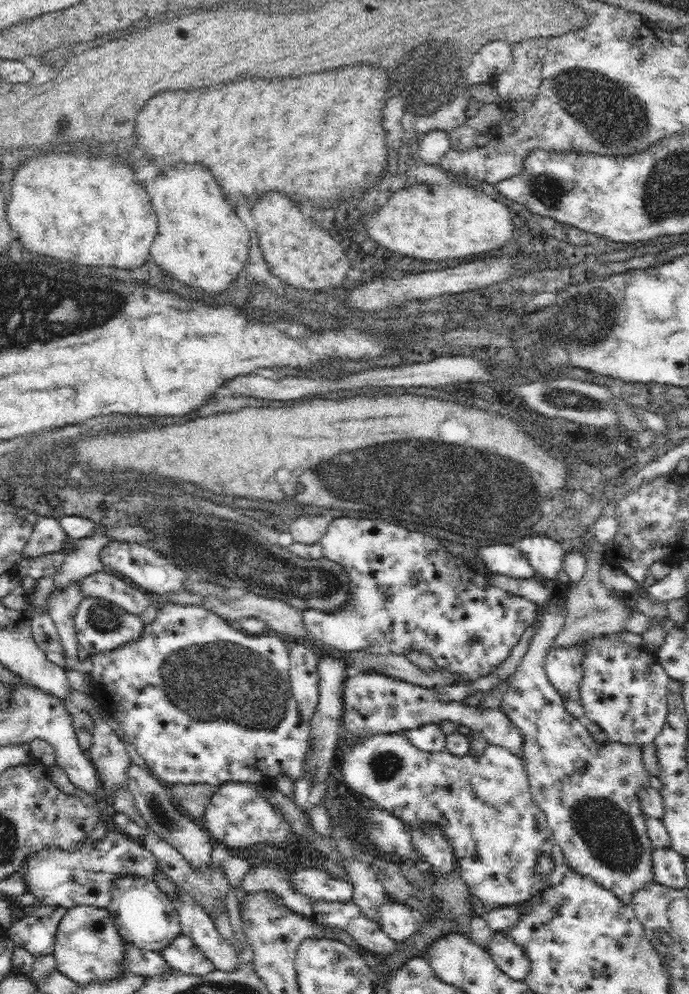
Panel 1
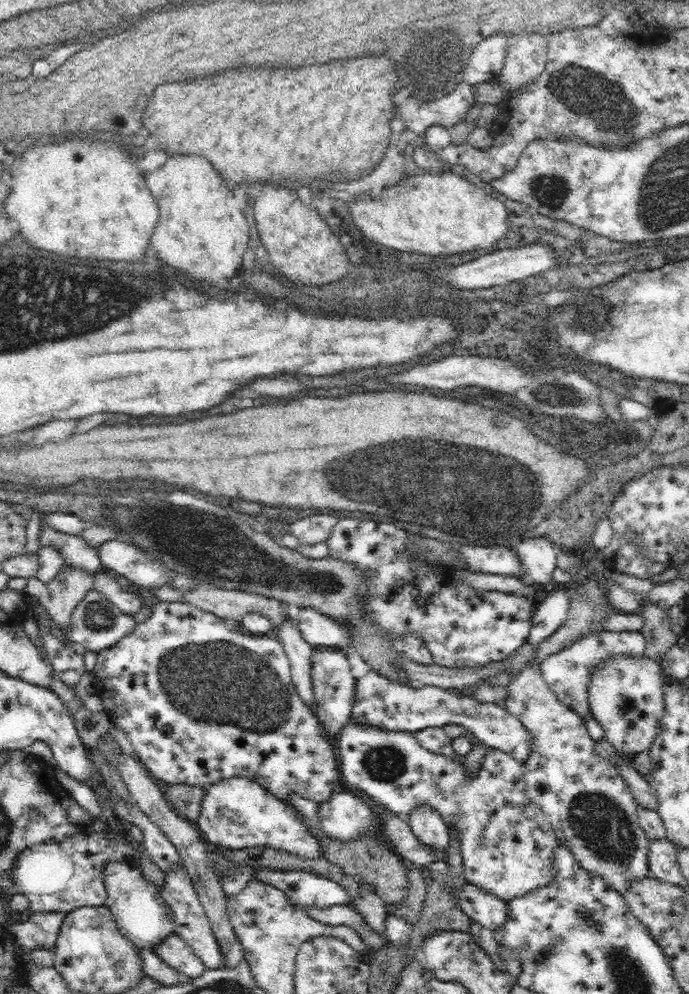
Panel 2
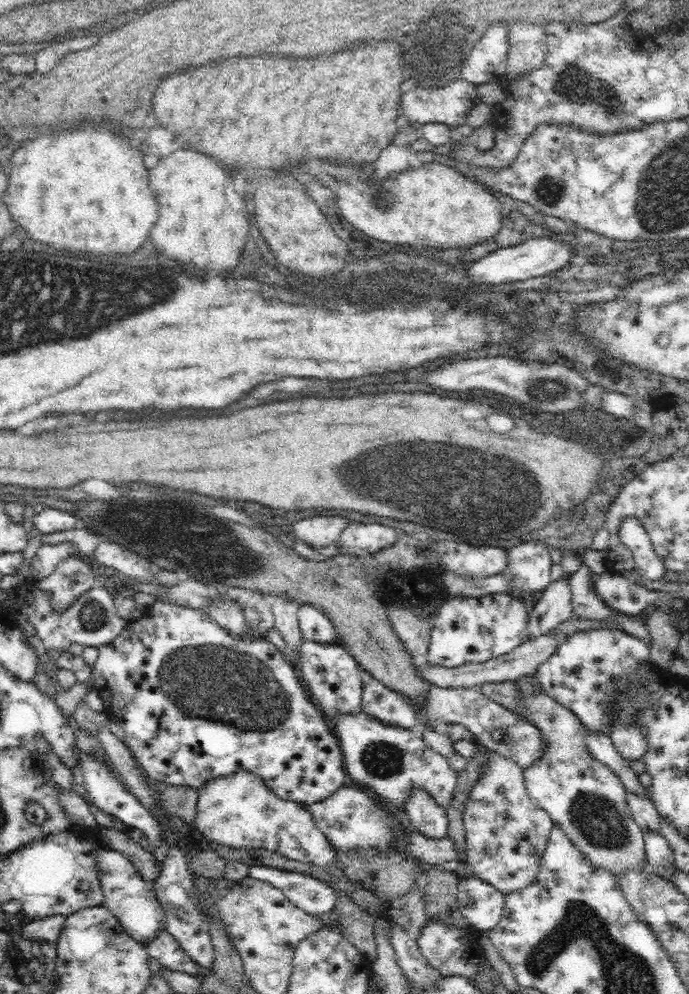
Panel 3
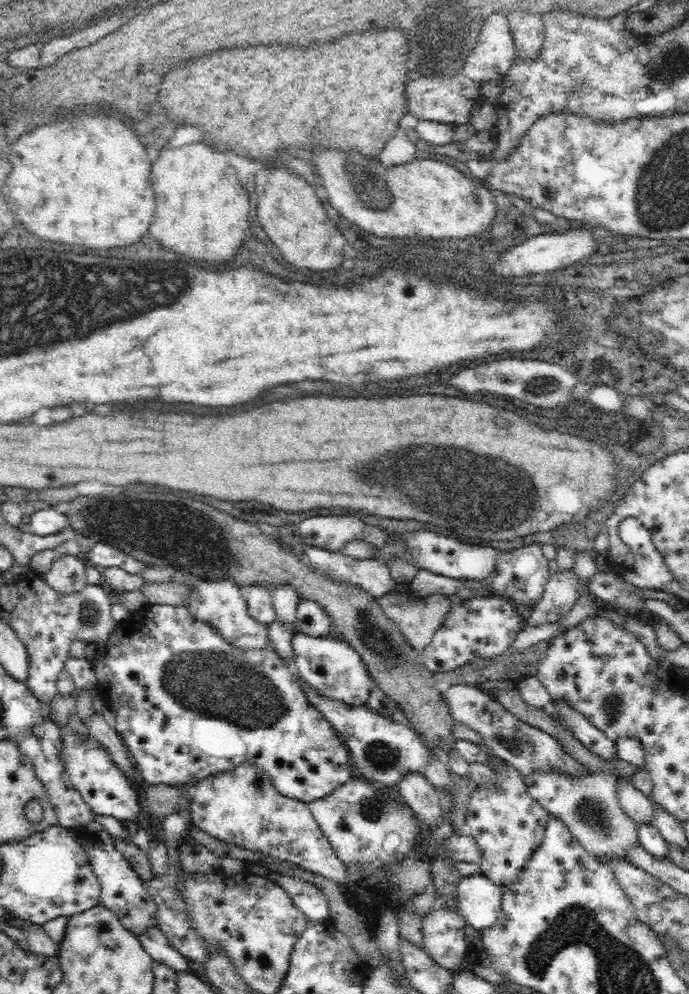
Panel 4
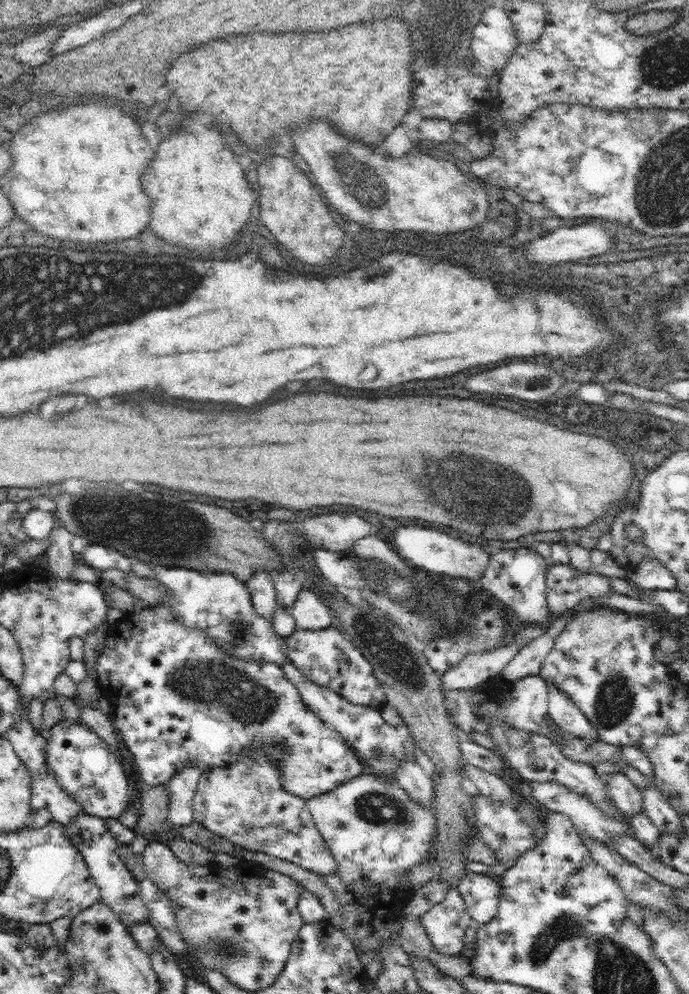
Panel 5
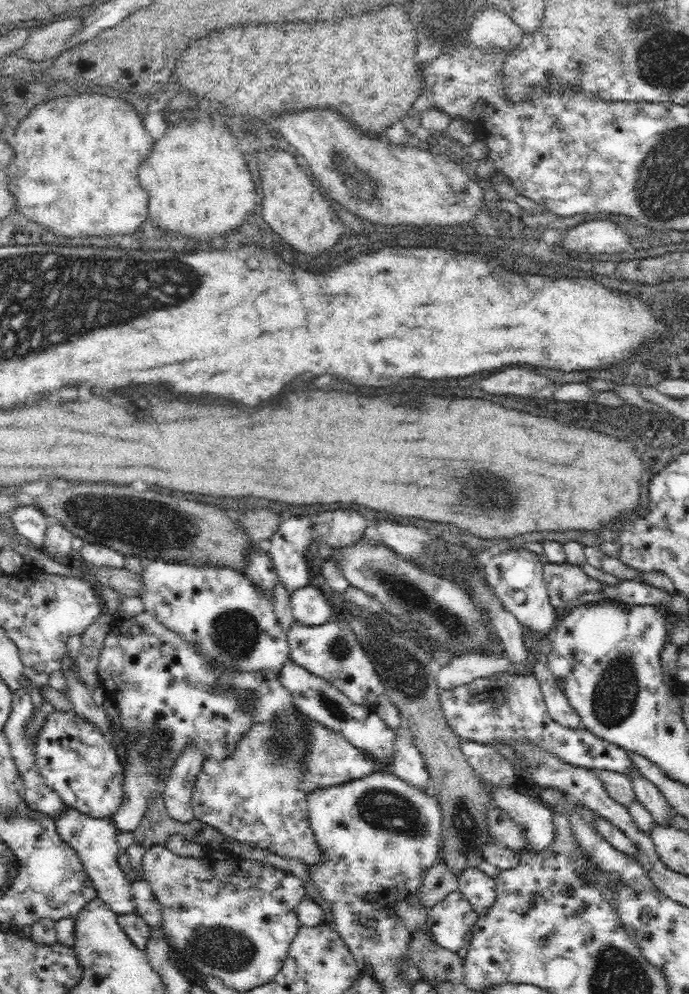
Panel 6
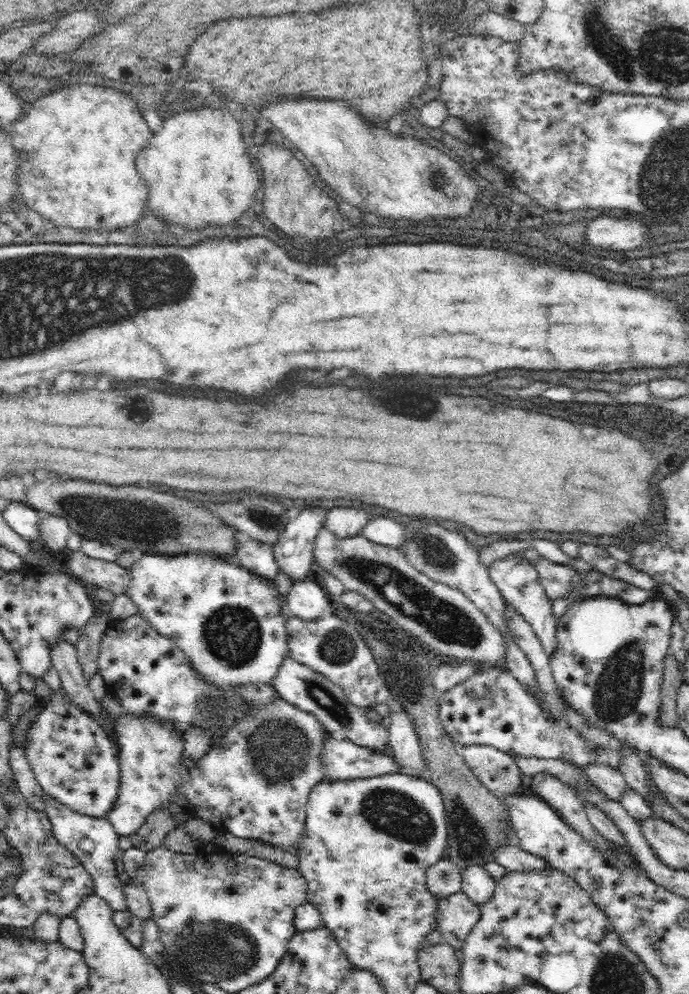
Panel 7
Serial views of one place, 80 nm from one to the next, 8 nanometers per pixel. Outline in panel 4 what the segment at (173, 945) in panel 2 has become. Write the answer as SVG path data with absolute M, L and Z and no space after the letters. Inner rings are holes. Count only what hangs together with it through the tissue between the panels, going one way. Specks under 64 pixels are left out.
M153 926L141 935L137 938L144 951L153 958L154 962L162 962L164 965L172 966L178 972L188 968L186 956L180 955L180 952L170 945L170 941L166 939L166 935L160 930L160 927Z

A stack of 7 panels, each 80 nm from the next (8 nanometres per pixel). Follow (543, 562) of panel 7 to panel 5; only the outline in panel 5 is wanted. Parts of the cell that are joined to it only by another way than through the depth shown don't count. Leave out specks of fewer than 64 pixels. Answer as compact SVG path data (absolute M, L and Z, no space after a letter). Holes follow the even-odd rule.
M570 563L568 564L553 564L548 567L546 571L546 603L548 603L548 616L551 618L562 616L562 614L566 614L566 612L572 610L574 606L576 606L580 600L583 598L592 598L604 596L608 593L614 593L610 591L610 576L604 576L600 573L582 573L582 571L576 570Z

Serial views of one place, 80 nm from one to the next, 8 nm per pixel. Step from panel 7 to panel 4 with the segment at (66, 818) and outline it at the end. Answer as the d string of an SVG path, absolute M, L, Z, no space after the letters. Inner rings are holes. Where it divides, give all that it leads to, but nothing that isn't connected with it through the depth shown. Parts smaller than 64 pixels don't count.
M95 817L90 824L71 829L71 832L76 833L75 838L88 855L90 867L101 887L99 904L109 908L120 919L122 925L136 933L137 936L142 936L141 934L144 931L157 926L156 915L158 914L158 909L154 899L145 889L145 882L130 867L124 855L116 849L114 839L99 824L97 818Z

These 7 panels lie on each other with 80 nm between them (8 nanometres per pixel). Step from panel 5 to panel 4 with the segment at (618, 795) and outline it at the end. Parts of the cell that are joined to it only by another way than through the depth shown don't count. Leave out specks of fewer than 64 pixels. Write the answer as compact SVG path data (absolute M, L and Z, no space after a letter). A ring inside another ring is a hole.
M618 778L617 795L622 811L638 825L652 824L652 820L654 820L654 803L650 796L638 790L632 784L630 778Z

